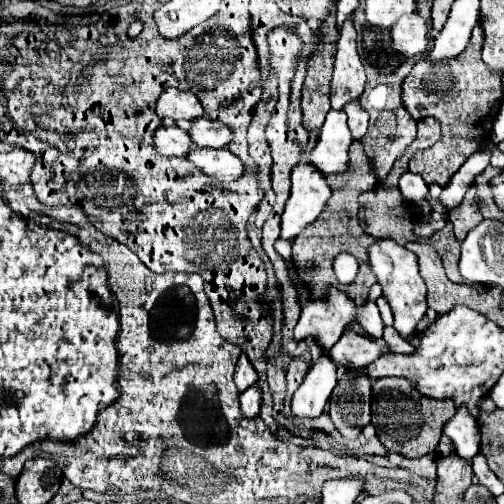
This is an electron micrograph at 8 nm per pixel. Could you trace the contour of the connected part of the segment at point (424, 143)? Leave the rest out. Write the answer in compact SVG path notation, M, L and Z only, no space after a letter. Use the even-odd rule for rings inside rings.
M423 118L417 122L417 138L409 148L429 148L441 140L441 128L435 118Z

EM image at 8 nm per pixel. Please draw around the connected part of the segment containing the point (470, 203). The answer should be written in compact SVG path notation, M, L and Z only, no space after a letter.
M471 188L471 190L467 192L467 200L463 200L457 208L453 208L453 210L449 212L449 216L451 216L449 220L451 220L453 226L455 226L455 236L457 236L459 242L463 242L465 236L467 236L467 232L469 232L471 228L475 228L475 226L483 220L481 214L479 214L479 210L477 210L477 202L475 202L473 194L475 194L475 190Z

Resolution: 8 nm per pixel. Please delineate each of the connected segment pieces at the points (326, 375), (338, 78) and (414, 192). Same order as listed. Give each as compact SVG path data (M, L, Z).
M321 354L319 360L311 364L303 384L291 398L291 412L295 418L313 420L323 414L323 408L337 384L335 370L337 366L327 354Z
M347 18L339 30L337 40L337 54L333 64L333 76L331 76L331 108L341 110L349 100L355 100L361 96L365 86L365 68L357 54L355 44L357 32L353 28L353 20Z
M405 172L399 180L399 192L405 200L421 200L427 196L427 184L419 174Z

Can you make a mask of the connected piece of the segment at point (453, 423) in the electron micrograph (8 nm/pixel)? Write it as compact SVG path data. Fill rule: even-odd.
M459 406L453 414L453 418L443 426L443 434L453 442L455 454L463 460L471 460L479 452L479 424L467 410L467 406Z

